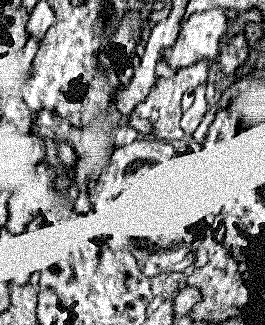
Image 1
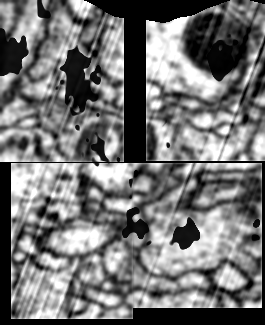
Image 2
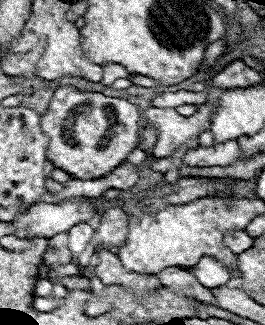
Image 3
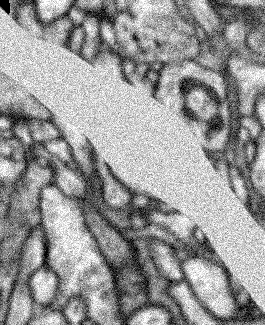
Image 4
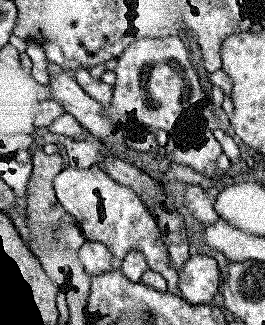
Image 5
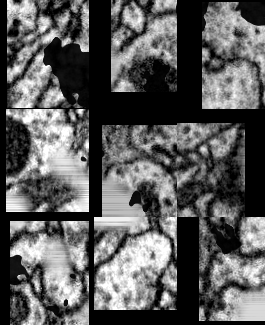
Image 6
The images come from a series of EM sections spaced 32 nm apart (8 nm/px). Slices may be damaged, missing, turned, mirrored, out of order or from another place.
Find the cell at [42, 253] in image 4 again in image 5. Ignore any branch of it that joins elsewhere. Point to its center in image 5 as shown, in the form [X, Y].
[72, 238]

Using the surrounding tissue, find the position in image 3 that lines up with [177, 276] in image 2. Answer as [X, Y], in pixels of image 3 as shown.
[155, 271]

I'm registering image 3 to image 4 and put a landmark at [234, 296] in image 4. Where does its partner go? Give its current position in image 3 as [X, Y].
[251, 83]

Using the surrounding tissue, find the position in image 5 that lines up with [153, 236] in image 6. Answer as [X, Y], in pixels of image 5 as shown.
[70, 174]

